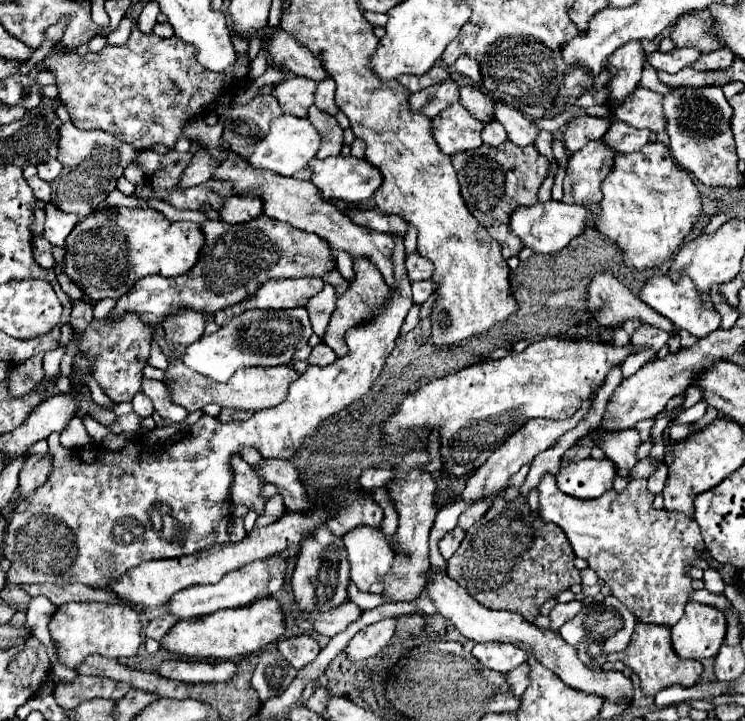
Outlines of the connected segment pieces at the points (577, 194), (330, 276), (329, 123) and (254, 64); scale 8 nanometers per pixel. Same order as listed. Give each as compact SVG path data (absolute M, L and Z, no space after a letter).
M601 140L589 142L585 148L575 152L567 164L563 180L563 202L595 208L603 198L599 184L609 174L613 156L615 154L609 152Z
M331 270L331 272L327 272L327 274L323 276L323 282L325 282L325 284L333 284L333 286L337 288L337 294L343 294L345 288L349 286L349 282L341 276L339 270Z
M311 106L309 116L311 124L317 128L321 134L321 148L317 152L317 158L329 158L329 156L339 156L343 148L343 128L335 120L335 116Z
M261 49L257 57L251 62L249 76L256 79L264 74L268 67L268 54L265 49Z

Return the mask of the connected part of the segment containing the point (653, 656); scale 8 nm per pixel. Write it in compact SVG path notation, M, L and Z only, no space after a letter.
M639 620L635 624L629 646L621 652L609 654L607 660L609 662L621 660L621 662L625 662L625 666L631 666L631 670L641 680L641 690L643 690L645 696L653 696L655 692L659 692L661 688L667 688L669 684L693 686L701 678L701 672L703 672L703 664L699 660L685 660L685 658L677 656L677 652L671 646L671 628L669 626L643 624Z

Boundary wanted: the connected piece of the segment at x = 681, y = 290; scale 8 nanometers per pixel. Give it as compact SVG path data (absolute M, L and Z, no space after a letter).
M667 274L651 276L647 282L641 284L641 288L639 288L639 298L641 298L645 304L649 304L655 312L659 312L659 314L663 314L665 318L669 318L677 328L691 332L691 334L697 336L697 338L703 338L703 336L711 334L713 330L719 328L721 316L719 316L715 310L701 308L701 296L697 296L697 290L693 288L693 282L691 282L689 278L685 278L685 280L681 280L681 282L675 282L675 280L671 280Z

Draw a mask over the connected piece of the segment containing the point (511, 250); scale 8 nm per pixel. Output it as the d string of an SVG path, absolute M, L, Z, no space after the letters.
M505 140L501 146L483 144L475 150L455 152L451 156L451 162L457 170L461 196L469 212L487 228L491 238L501 244L505 258L517 256L523 244L509 232L509 216L517 206L531 206L539 202L537 190L547 176L549 160L539 154L533 144L521 148L511 140Z

